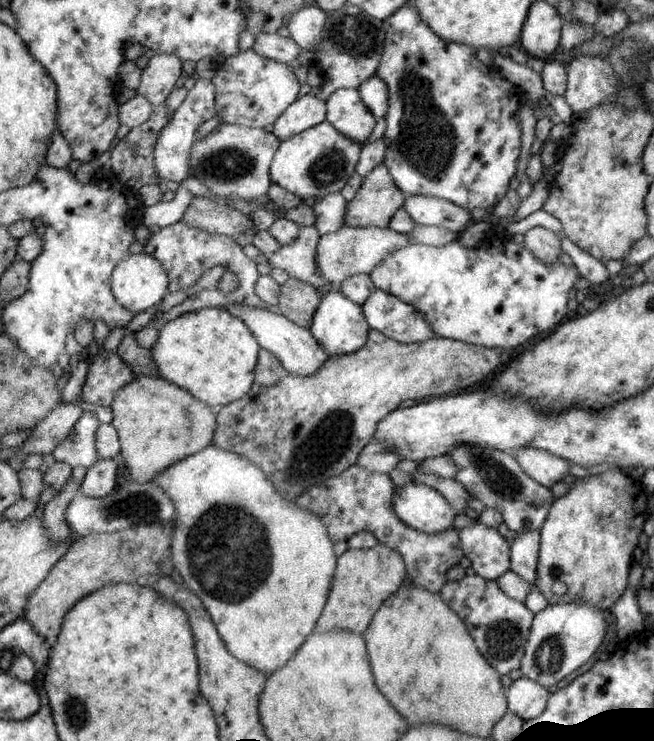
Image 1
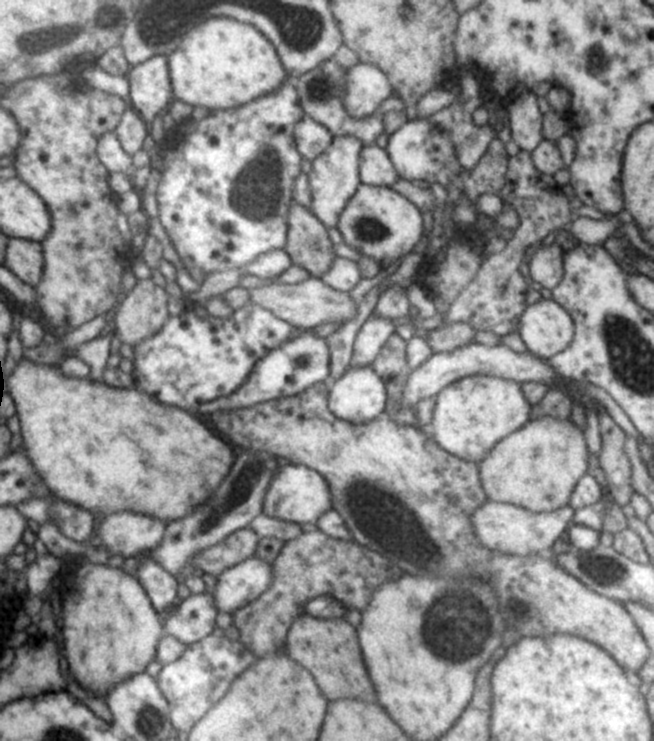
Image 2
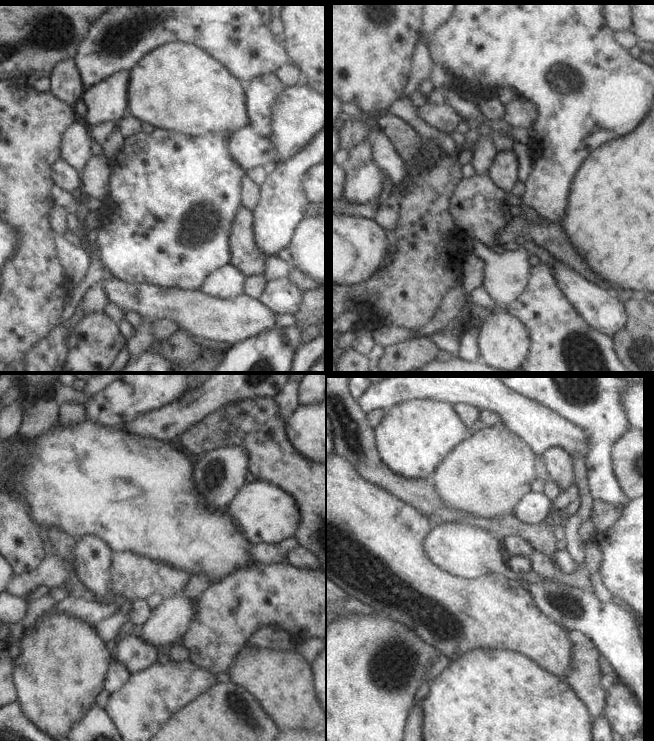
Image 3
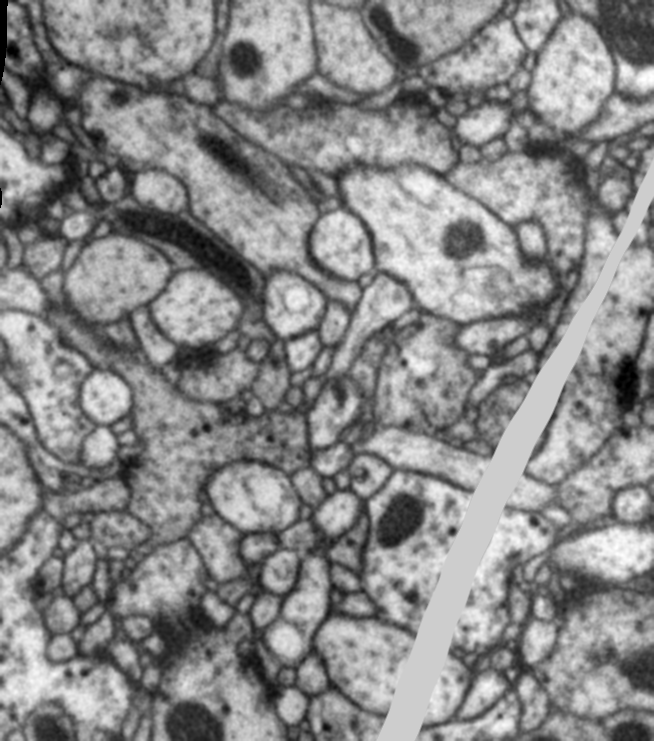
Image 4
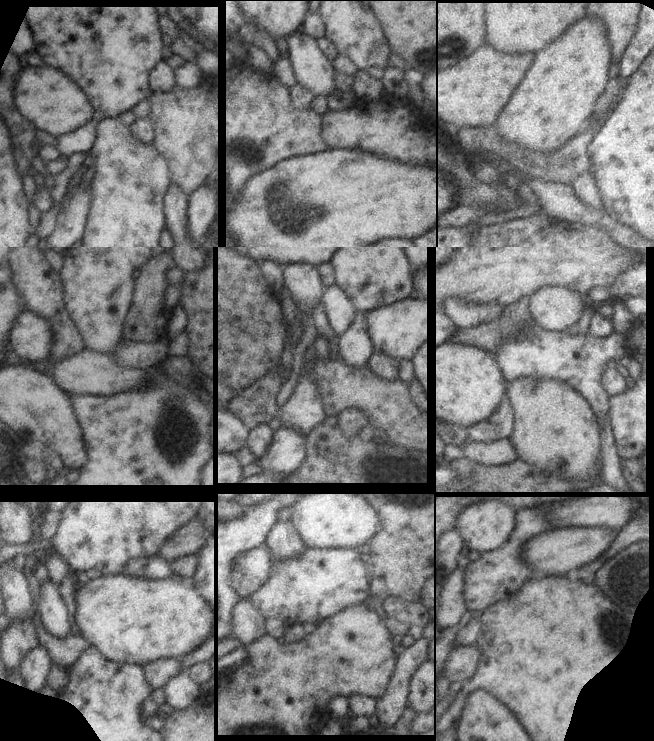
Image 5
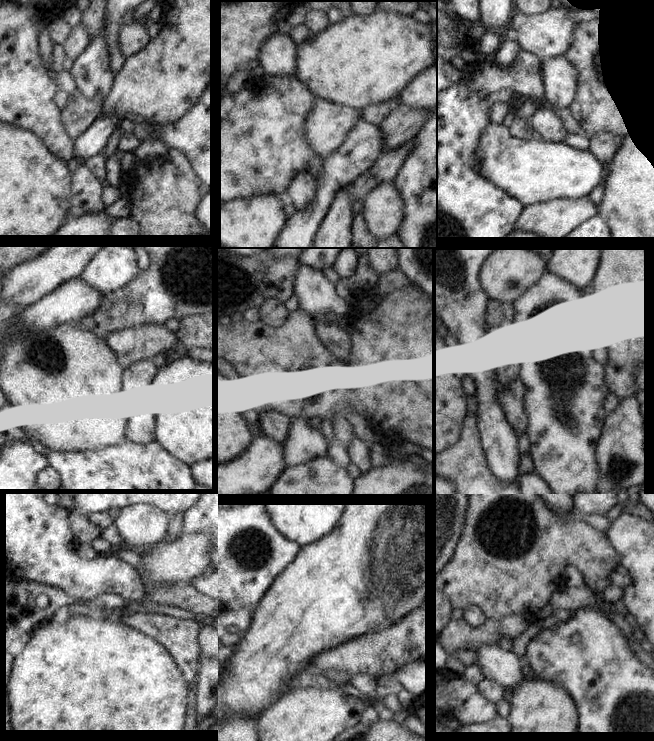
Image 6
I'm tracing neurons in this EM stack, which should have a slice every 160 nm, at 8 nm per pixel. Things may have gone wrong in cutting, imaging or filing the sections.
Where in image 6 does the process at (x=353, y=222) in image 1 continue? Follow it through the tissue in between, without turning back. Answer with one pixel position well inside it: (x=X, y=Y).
(x=403, y=125)

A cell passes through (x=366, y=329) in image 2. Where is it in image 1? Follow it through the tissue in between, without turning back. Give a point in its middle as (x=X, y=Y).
(x=298, y=260)

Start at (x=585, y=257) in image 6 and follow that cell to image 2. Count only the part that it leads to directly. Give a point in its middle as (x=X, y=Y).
(x=24, y=257)

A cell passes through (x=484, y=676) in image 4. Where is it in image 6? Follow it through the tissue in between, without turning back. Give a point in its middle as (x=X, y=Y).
(x=464, y=0)

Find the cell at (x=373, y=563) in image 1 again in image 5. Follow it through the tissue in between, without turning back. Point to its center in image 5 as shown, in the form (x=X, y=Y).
(x=472, y=93)

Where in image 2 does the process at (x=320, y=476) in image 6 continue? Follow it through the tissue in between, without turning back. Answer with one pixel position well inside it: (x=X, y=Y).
(x=296, y=494)

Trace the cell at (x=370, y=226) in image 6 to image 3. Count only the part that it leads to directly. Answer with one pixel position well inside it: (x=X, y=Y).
(x=281, y=204)

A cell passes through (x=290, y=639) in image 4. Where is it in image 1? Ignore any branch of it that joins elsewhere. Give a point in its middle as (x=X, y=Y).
(x=306, y=28)

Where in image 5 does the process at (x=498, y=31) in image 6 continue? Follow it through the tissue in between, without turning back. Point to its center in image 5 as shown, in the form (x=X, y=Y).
(x=20, y=638)

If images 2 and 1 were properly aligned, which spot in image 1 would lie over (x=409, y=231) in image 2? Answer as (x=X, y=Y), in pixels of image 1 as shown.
(x=277, y=175)

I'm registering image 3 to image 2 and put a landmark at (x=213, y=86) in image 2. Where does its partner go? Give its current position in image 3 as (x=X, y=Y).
(x=162, y=107)

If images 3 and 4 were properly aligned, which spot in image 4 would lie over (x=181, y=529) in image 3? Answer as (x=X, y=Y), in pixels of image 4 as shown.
(x=438, y=232)

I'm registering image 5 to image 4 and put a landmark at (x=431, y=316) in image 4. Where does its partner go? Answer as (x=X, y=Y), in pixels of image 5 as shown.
(x=254, y=270)

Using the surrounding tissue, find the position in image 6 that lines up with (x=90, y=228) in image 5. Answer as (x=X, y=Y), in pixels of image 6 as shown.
(x=597, y=426)

